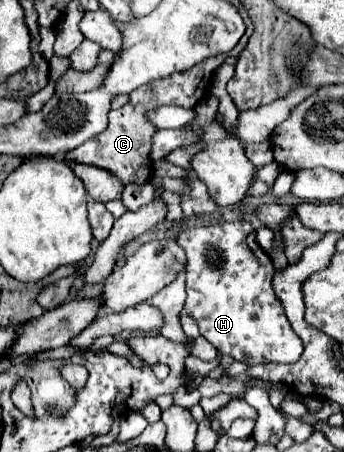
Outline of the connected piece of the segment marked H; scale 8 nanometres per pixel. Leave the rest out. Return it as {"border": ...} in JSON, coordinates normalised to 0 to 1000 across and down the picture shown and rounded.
{"border":[[[715,489],[576,500],[561,507],[535,509],[517,520],[517,538],[535,546],[541,569],[547,569],[547,582],[541,582],[541,648],[547,648],[547,657],[541,657],[541,666],[535,666],[535,679],[529,679],[529,688],[523,688],[523,701],[558,701],[558,706],[576,715],[587,746],[593,746],[599,754],[610,754],[610,759],[634,772],[640,785],[663,785],[663,790],[674,790],[680,799],[698,799],[698,803],[709,803],[709,808],[791,803],[791,799],[797,799],[797,803],[855,803],[855,799],[866,799],[866,790],[878,785],[878,754],[872,754],[872,746],[849,732],[849,723],[843,723],[843,715],[837,715],[837,706],[831,706],[831,697],[826,697],[826,684],[820,684],[808,657],[797,653],[797,639],[791,639],[791,608],[797,608],[791,573],[779,569],[773,555],[762,555],[762,551],[744,542],[738,524],[744,524],[744,507],[738,507],[727,493],[715,493]]]}

